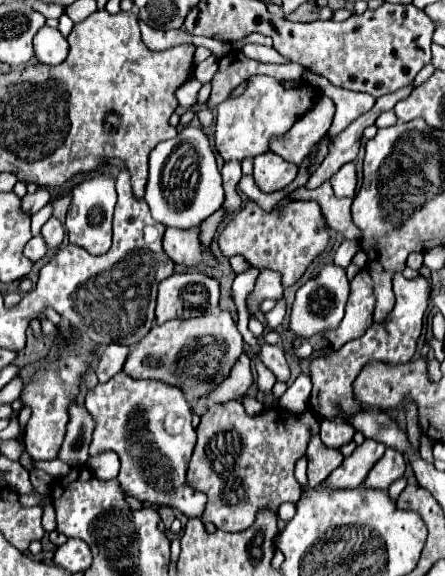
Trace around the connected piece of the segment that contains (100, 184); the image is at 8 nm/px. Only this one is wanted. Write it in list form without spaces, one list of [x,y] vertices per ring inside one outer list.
[[[100,176],[92,180],[84,180],[72,190],[72,204],[66,216],[66,230],[72,244],[78,244],[86,248],[90,254],[102,254],[108,252],[112,244],[112,214],[116,204],[116,190],[114,190],[114,178]]]

